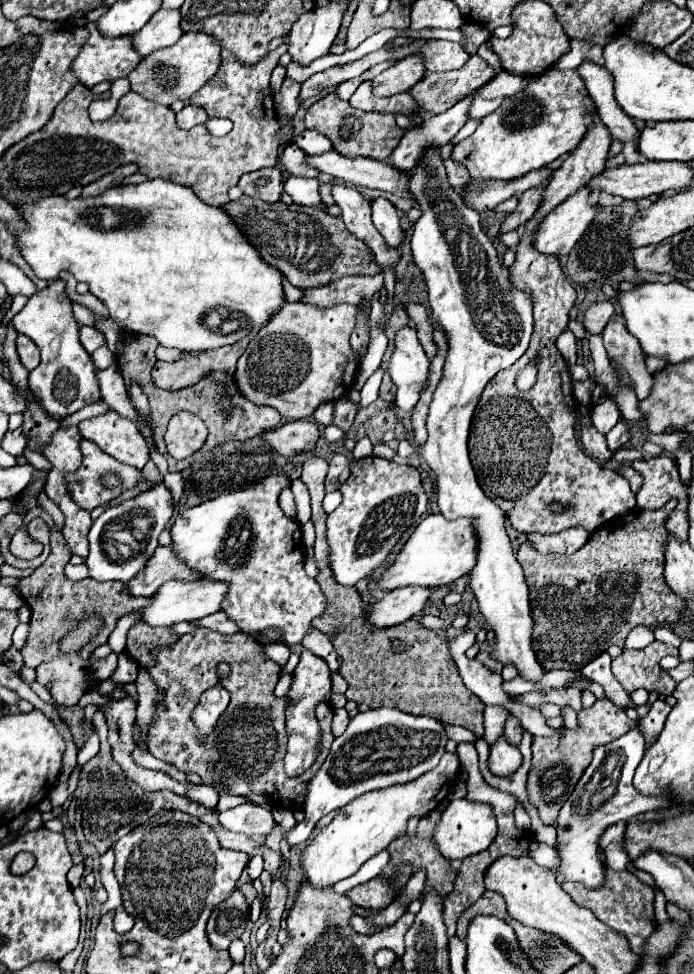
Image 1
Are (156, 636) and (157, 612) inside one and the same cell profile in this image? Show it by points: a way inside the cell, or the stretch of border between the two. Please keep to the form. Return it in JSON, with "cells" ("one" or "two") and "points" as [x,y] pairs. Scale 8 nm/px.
{"cells":"two","points":[[126,652],[128,631],[130,630],[130,627],[133,627],[139,620],[143,620],[143,622],[149,623],[151,626],[172,626]]}

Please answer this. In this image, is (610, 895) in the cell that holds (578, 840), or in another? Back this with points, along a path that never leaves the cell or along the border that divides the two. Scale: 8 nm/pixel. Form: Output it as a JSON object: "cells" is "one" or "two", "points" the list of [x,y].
{"cells":"two","points":[[561,884],[567,882],[578,882],[590,889],[603,887],[606,884],[607,868]]}

